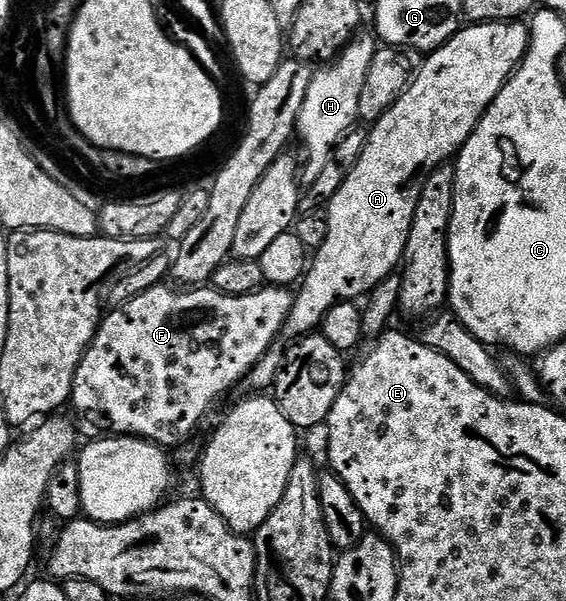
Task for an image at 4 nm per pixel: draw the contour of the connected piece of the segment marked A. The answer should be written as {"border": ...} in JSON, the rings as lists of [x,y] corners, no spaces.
{"border":[[[521,20],[517,21],[484,21],[481,23],[470,23],[465,27],[459,28],[453,37],[447,39],[442,46],[435,49],[423,60],[422,66],[418,68],[418,73],[414,77],[414,81],[404,91],[404,95],[400,95],[400,99],[394,104],[389,111],[383,115],[379,121],[373,122],[369,126],[366,134],[366,146],[360,155],[360,159],[356,163],[356,167],[352,167],[352,171],[344,179],[344,183],[340,187],[340,191],[336,191],[336,195],[331,199],[330,204],[326,206],[324,212],[328,219],[328,239],[324,239],[324,243],[313,254],[312,260],[309,262],[306,275],[302,278],[294,293],[294,303],[292,311],[286,320],[285,336],[290,339],[297,339],[307,333],[313,333],[321,326],[324,315],[328,315],[328,311],[332,311],[332,307],[338,301],[353,301],[365,298],[377,285],[385,279],[390,273],[395,272],[403,264],[406,256],[406,244],[408,243],[408,231],[412,227],[412,215],[416,215],[416,203],[420,203],[420,191],[424,187],[424,183],[428,179],[430,172],[436,167],[447,164],[461,149],[472,135],[472,131],[480,123],[480,119],[488,111],[488,107],[496,99],[496,95],[504,87],[506,80],[513,75],[519,63],[524,59],[526,48],[530,42],[530,30]]]}

